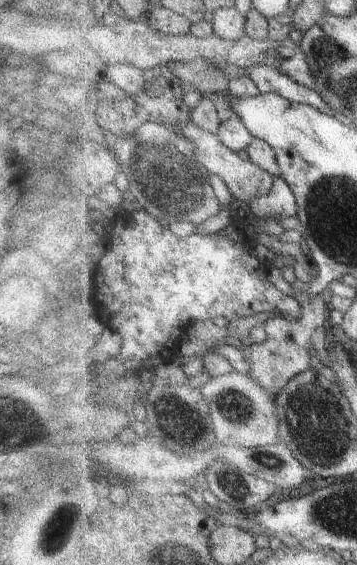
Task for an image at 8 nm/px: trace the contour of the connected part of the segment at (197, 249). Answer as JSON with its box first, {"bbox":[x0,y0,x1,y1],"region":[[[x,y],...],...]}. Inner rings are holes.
{"bbox":[89,210,303,391],"region":[[[134,210],[133,218],[130,228],[125,228],[122,234],[111,236],[110,252],[100,263],[100,272],[96,280],[98,286],[96,300],[102,304],[101,316],[102,318],[110,316],[110,320],[105,318],[105,322],[108,328],[112,327],[118,331],[122,338],[122,346],[117,355],[113,357],[107,355],[103,362],[93,361],[89,371],[95,378],[95,391],[101,391],[107,384],[116,383],[128,373],[152,371],[164,363],[173,362],[178,354],[186,350],[195,321],[214,320],[218,316],[225,316],[233,321],[260,312],[281,313],[281,316],[293,321],[301,319],[303,315],[301,302],[296,297],[285,294],[270,282],[268,276],[270,266],[264,264],[256,255],[252,256],[250,252],[246,252],[243,242],[229,239],[223,230],[211,235],[195,232],[180,237],[170,228],[164,228],[154,215],[144,210],[139,212]]]}

